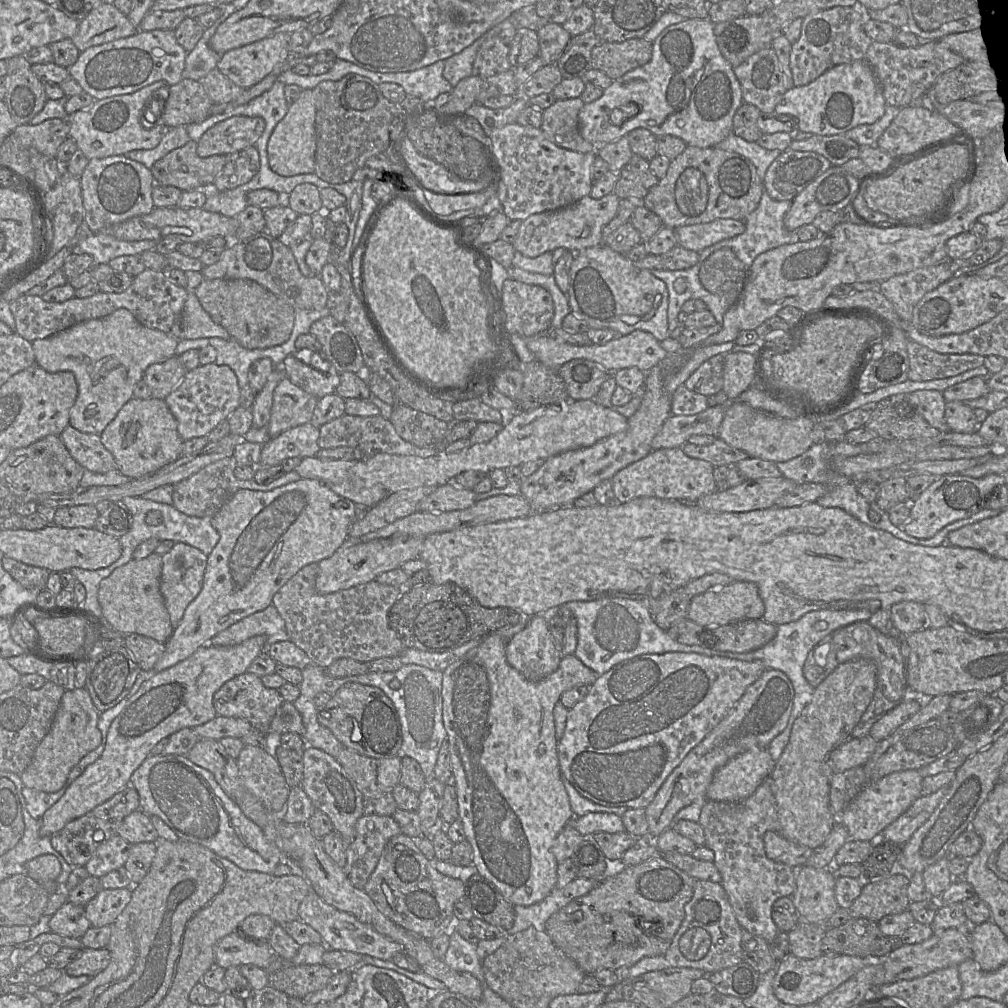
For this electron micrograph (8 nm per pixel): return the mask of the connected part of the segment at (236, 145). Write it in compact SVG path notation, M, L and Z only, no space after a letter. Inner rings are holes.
M232 116L210 127L197 142L197 155L231 155L255 146L265 129L261 117Z

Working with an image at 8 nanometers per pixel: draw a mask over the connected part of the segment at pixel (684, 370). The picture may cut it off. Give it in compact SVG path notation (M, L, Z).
M733 341L710 346L699 346L695 349L685 349L692 351L688 353L688 358L679 370L668 379L666 391L673 395L679 386L685 385L686 380L703 362L717 354L731 352L735 345L735 341Z

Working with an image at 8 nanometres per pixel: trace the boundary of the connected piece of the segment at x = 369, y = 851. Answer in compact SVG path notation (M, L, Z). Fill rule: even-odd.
M366 814L356 823L354 840L346 846L344 872L351 883L363 889L375 870L387 842L402 833L392 816Z

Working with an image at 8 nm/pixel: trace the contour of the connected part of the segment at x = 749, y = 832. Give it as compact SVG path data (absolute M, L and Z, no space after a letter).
M770 777L741 802L707 800L699 824L704 831L705 846L714 852L713 863L722 876L721 885L738 923L742 929L771 944L780 932L771 916L773 903L781 897L791 897L796 889L796 876L793 867L769 859L765 852L764 834L767 831L779 833Z

